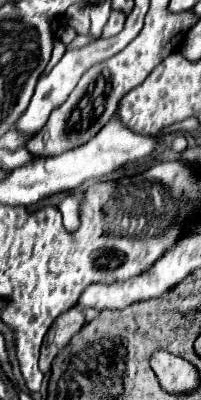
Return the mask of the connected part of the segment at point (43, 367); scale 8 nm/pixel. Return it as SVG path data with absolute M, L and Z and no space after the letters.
M74 307L72 311L66 311L56 317L56 321L52 323L52 327L42 343L42 353L40 353L40 371L42 373L50 371L50 363L56 357L56 353L72 339L72 335L76 335L82 329L84 321L86 319L84 319L84 313L80 307Z

